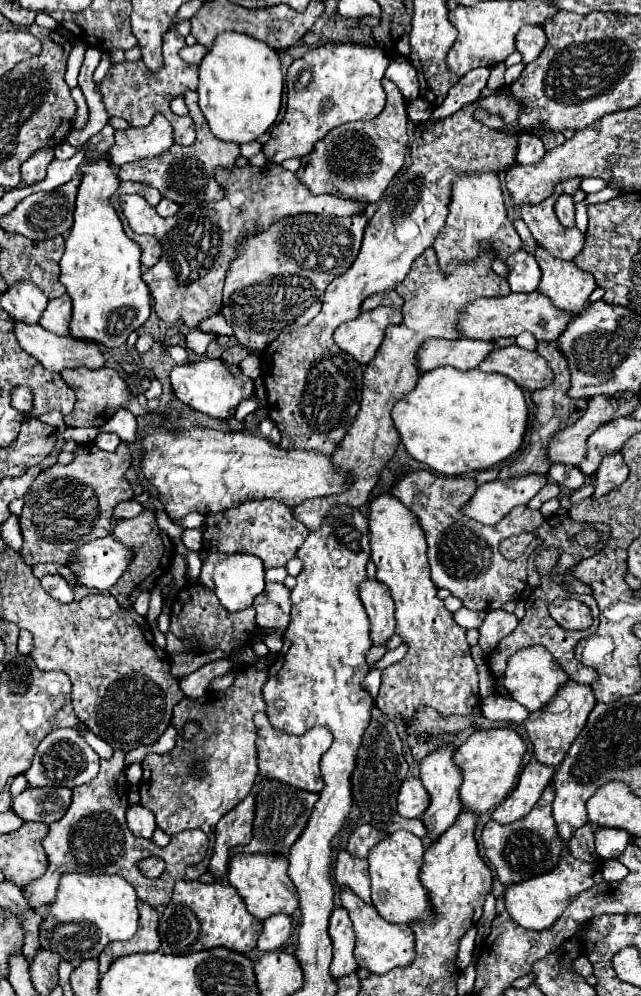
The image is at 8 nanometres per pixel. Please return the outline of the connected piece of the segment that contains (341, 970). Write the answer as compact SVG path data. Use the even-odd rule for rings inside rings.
M337 907L331 913L329 919L329 937L333 941L333 961L329 967L331 977L339 979L357 969L357 961L353 957L353 947L355 947L355 937L353 937L353 927L347 911L343 907Z

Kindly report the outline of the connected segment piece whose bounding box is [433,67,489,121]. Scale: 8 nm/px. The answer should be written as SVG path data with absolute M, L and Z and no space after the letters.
M479 67L479 69L471 69L469 73L465 73L451 89L449 95L445 99L443 105L439 105L433 111L433 121L437 119L445 119L447 115L459 111L461 107L475 103L481 95L481 89L487 85L487 77L489 77L489 69Z

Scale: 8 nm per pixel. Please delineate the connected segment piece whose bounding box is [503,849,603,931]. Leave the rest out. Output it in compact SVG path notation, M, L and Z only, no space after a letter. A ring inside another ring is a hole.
M563 849L557 867L551 869L549 873L543 873L541 877L531 877L527 881L513 883L513 885L505 887L505 893L503 893L505 909L525 929L533 929L533 931L547 929L547 927L551 927L557 921L559 913L563 913L563 909L567 907L567 901L571 897L579 895L581 891L591 889L593 885L597 885L601 881L603 881L601 867L585 863L585 861L579 861L567 849Z

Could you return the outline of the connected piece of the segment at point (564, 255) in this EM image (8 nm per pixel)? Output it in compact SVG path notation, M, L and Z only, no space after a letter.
M583 177L563 181L555 187L555 193L551 195L551 199L539 205L523 205L521 209L521 219L525 221L525 225L537 239L537 243L557 259L571 261L583 249L585 235L579 229L563 229L563 225L559 225L553 211L557 197L563 193L573 195L579 189L581 181Z

